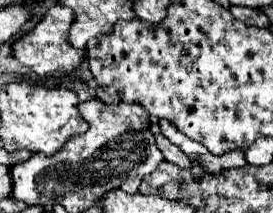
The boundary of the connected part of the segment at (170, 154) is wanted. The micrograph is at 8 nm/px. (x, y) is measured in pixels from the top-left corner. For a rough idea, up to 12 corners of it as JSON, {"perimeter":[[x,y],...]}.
{"perimeter":[[161,133],[155,135],[157,149],[165,161],[189,167],[191,159]]}

